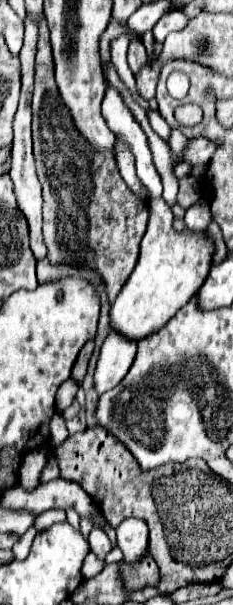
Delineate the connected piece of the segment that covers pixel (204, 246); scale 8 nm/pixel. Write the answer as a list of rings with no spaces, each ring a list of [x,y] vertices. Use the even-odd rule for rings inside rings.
[[[151,198],[149,206],[151,218],[141,240],[137,266],[111,308],[111,328],[119,330],[131,340],[141,340],[143,336],[163,328],[175,316],[175,312],[199,292],[211,270],[215,254],[215,244],[207,232],[173,230],[173,212],[163,198]]]

